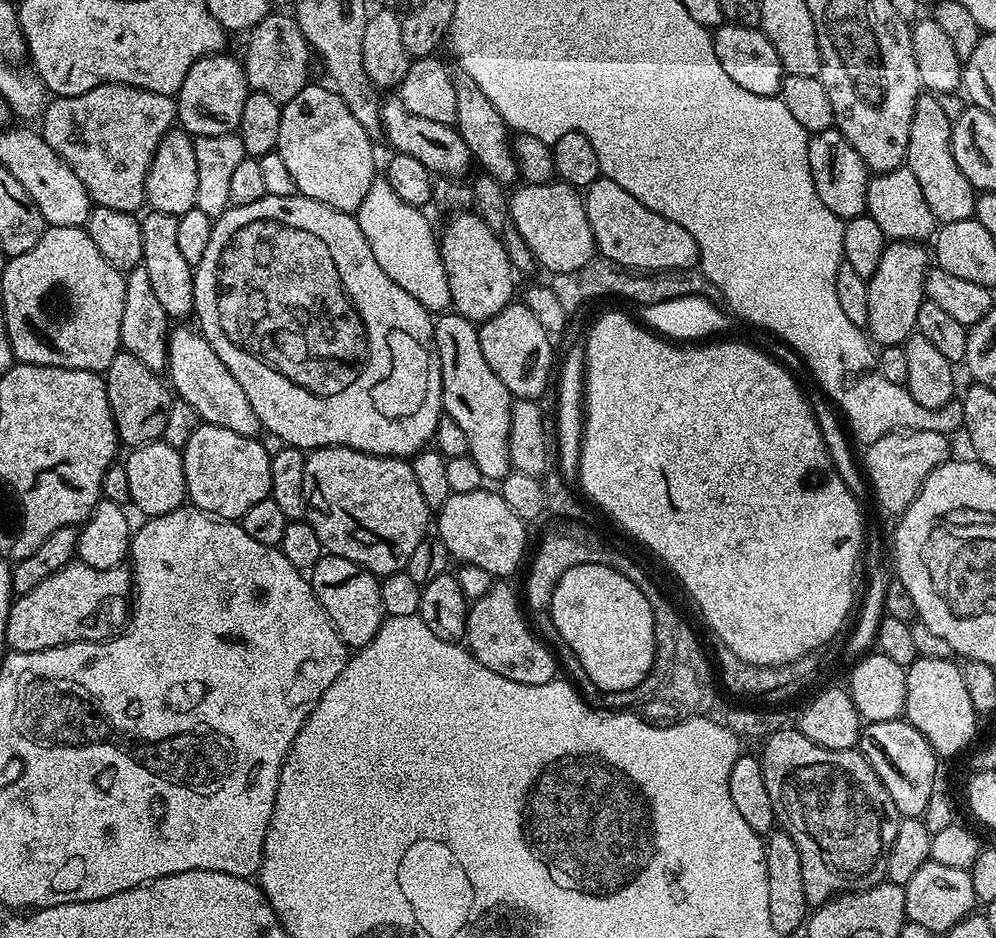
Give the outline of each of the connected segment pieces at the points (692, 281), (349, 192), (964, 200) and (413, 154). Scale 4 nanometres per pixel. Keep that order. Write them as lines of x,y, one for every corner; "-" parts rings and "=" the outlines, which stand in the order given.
593,258
589,264
576,271
555,273
551,277
550,287
568,314
574,314
587,300
596,300
599,296
621,296
624,300
633,300
636,306
669,302
670,299
687,296
702,296
713,302
721,299
720,290
704,277
699,267
644,270
627,268
603,258
=
309,82
290,102
282,105
282,126
278,126
278,142
276,152
286,162
290,175
294,177
297,193
311,200
322,202
334,210
356,213
362,206
362,198
370,190
370,186
378,179
376,172
376,156
372,153
374,141
362,130
358,118
350,114
346,102
331,87
=
922,94
914,106
914,118
910,122
910,142
908,143
907,168
918,178
918,186
922,186
922,195
926,198
926,206
930,206
930,214
940,224
971,220
976,215
977,189
958,170
958,162
954,162
952,153
952,120
946,118
938,106
936,96
=
398,98
383,101
380,117
384,120
384,134
387,143
392,143
396,152
410,154
410,158
418,158
418,162
422,162
422,166
426,166
428,171
437,177
464,178
467,177
467,172
474,168
474,158
470,154
462,134
456,131
453,125
430,122
430,118
418,118
418,114
410,114
410,110
406,110
406,106
402,106
402,102

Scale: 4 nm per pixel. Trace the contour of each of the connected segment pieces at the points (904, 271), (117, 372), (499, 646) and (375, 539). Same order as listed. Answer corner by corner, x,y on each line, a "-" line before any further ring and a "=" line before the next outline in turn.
910,240
889,243
882,254
882,262
878,262
878,270
867,277
870,310
866,332
877,345
903,345
916,332
918,306
926,299
924,279
930,269
930,252
924,247
923,243
=
121,350
116,353
114,362
110,362
103,377
119,443
128,444
129,449
134,449
161,439
166,430
166,418
170,414
174,396
169,385
158,373
150,370
150,366
143,362
138,362
134,354
=
508,582
493,583
491,590
482,594
482,598
471,601
464,634
466,647
472,657
482,662
486,670
494,670
494,674
510,678
510,682
538,686
557,679
556,657
530,627
522,611
521,597
=
353,448
311,449
304,457
302,490
305,517
314,534
318,534
325,553
346,558
378,578
405,571
410,554
429,535
430,510
422,498
422,490
418,490
411,463
399,456
375,456

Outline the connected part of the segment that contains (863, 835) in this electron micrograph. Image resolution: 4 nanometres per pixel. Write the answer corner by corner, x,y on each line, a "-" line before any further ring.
792,726
767,737
762,747
764,756
760,764
765,776
766,793
772,803
771,815
797,847
808,905
819,906
845,892
861,892
885,883
890,846
894,846
894,834
898,834
902,817
894,806
894,798
886,794
886,786
882,786
863,752
850,748
826,750
810,742
810,738

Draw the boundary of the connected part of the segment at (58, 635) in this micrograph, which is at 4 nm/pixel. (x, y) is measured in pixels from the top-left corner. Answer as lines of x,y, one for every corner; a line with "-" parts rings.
79,562
67,564
61,572
50,574
46,582
34,586
26,594
16,596
6,618
6,645
14,652
50,650
63,644
77,644
80,640
111,640
124,631
134,603
134,577
127,567
98,570

